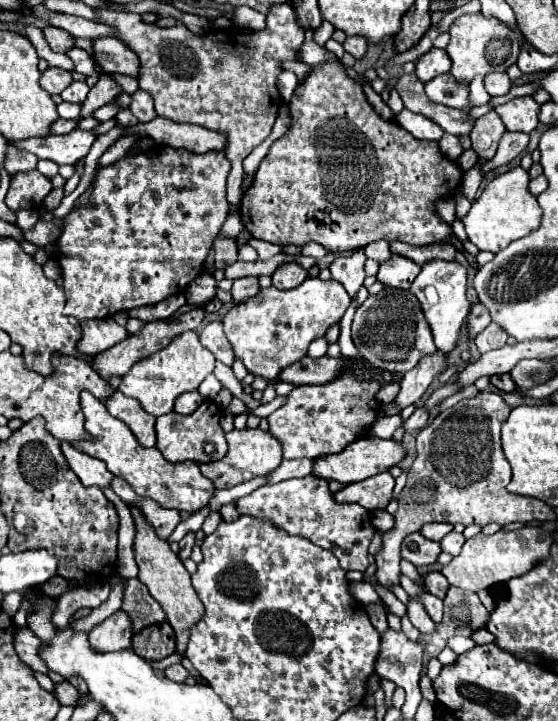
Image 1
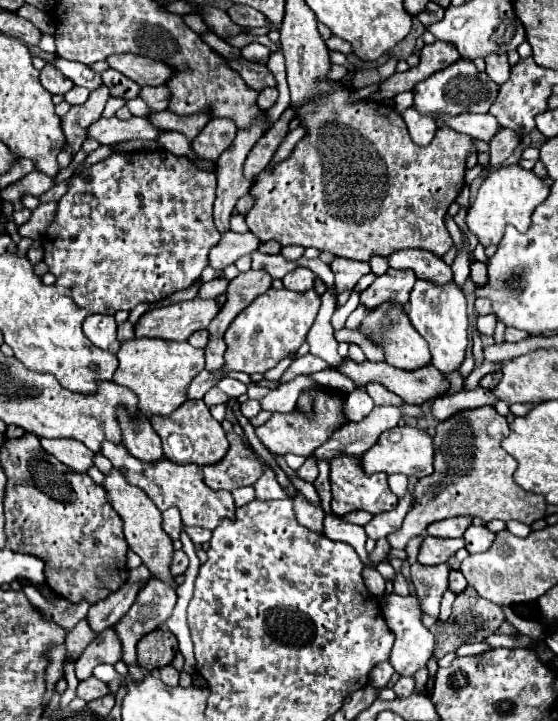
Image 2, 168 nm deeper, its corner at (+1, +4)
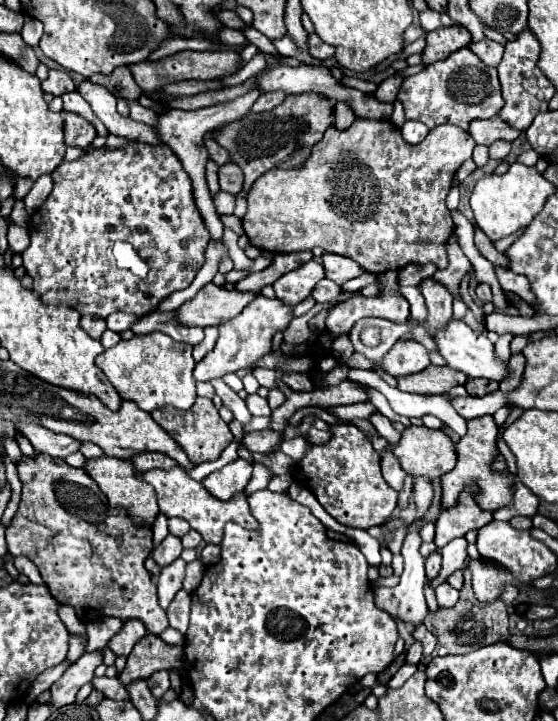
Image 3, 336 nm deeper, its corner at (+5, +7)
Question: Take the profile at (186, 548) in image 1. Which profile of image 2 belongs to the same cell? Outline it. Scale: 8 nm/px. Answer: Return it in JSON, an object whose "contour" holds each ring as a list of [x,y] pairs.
{"contour":[[[180,549],[180,551],[174,553],[174,559],[172,559],[172,575],[176,577],[176,575],[184,573],[186,567],[188,567],[188,555]]]}

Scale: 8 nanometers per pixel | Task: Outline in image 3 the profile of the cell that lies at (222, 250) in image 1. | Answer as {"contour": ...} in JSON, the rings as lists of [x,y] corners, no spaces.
{"contour":[[[274,90],[274,92],[264,92],[258,102],[252,106],[250,112],[266,112],[266,110],[272,110],[274,106],[282,104],[286,98],[286,94],[282,90]]]}

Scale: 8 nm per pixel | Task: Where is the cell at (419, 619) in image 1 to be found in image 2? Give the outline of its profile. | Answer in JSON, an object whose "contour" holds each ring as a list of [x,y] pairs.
{"contour":[[[414,563],[410,567],[410,583],[414,589],[414,595],[420,599],[422,611],[426,615],[432,615],[438,619],[438,607],[442,593],[448,589],[446,577],[448,577],[448,565],[418,565]]]}

